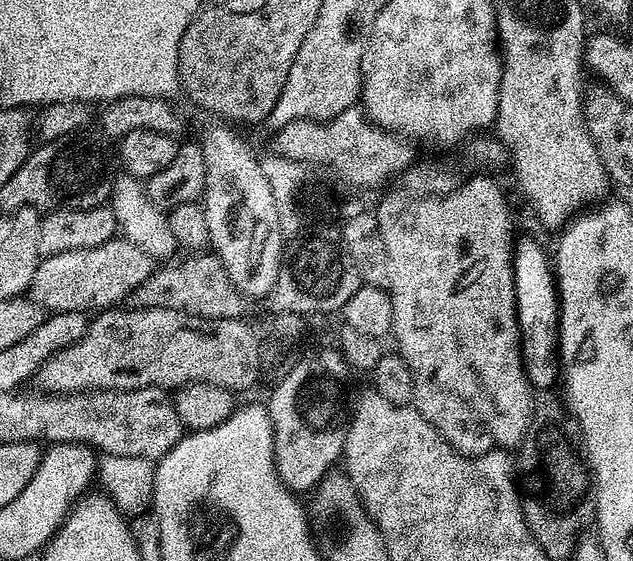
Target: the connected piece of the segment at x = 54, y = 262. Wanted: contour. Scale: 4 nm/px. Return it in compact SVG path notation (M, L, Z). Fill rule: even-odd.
M117 235L113 240L101 243L101 247L61 251L61 255L42 258L33 275L29 296L31 300L36 301L38 305L43 306L44 310L51 313L60 313L61 311L87 313L92 311L91 309L102 311L126 302L127 296L137 287L141 287L141 283L145 283L145 279L149 279L152 270L153 258L145 251L141 251L141 247L137 247L126 237Z

